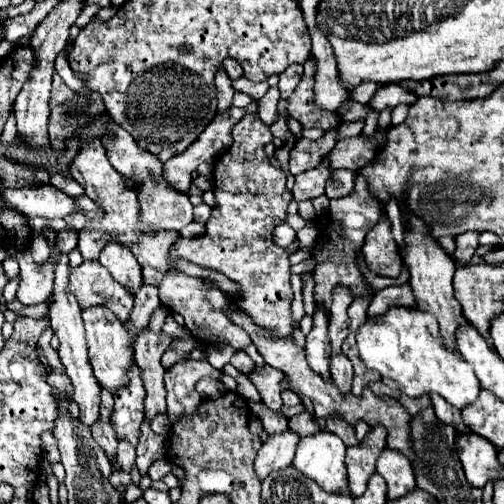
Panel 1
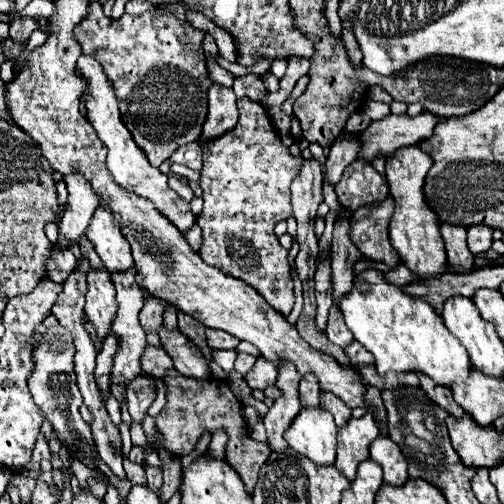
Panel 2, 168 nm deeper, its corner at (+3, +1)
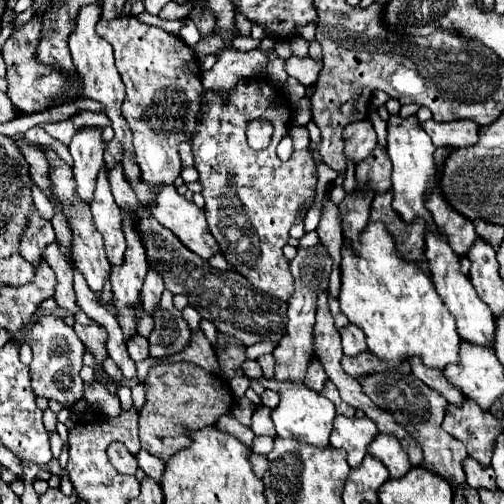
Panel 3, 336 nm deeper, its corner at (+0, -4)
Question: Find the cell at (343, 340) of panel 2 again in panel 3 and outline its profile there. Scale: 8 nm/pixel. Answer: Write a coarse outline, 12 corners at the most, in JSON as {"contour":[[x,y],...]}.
{"contour":[[329,295],[331,313],[337,329],[345,327],[349,321],[339,309],[339,303]]}

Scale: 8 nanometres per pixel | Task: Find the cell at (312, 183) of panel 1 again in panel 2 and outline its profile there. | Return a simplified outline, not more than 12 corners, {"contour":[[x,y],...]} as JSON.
{"contour":[[342,134],[330,148],[324,184],[338,184],[360,144]]}

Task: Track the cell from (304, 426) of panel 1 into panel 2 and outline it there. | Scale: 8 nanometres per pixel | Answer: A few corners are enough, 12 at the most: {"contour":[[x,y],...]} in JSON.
{"contour":[[314,376],[300,380],[302,408],[318,408],[318,384]]}

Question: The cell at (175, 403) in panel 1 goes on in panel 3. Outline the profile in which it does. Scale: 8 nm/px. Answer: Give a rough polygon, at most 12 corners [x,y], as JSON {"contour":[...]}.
{"contour":[[145,337],[129,339],[127,351],[135,363],[147,359],[149,343]]}

